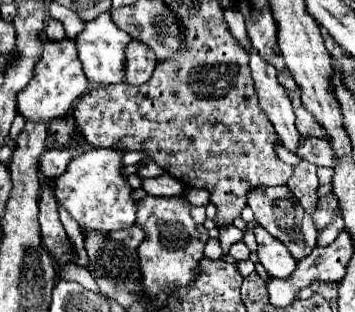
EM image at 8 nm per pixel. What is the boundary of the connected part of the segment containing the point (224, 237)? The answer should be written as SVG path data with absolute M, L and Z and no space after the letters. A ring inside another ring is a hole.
M231 225L225 229L219 230L218 239L221 247L223 248L223 260L225 260L227 263L234 263L235 259L229 254L229 248L231 247L232 243L243 239L243 232L234 225Z

